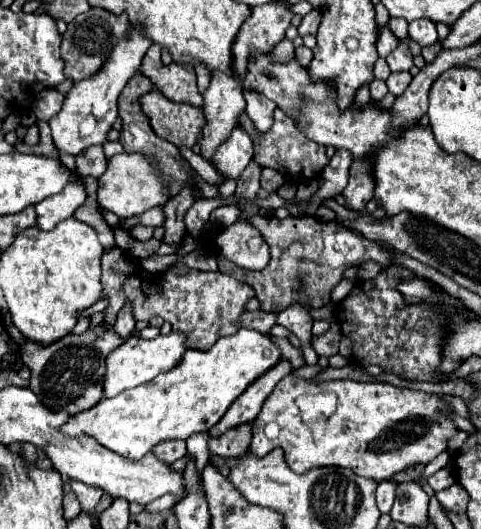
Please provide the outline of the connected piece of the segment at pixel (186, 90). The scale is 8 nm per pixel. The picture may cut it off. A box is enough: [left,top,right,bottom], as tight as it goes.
[141,46,203,106]

